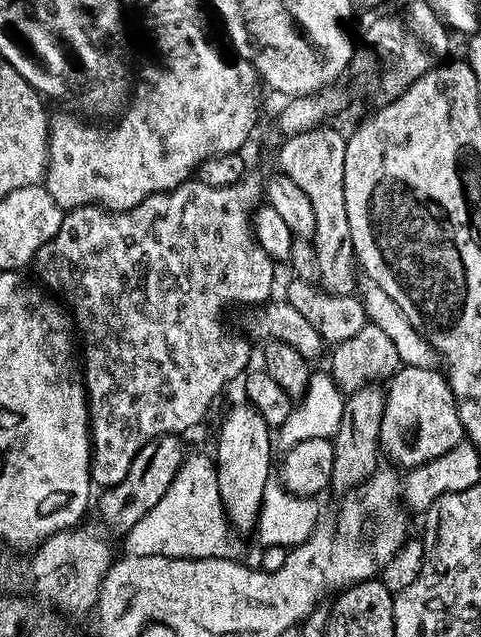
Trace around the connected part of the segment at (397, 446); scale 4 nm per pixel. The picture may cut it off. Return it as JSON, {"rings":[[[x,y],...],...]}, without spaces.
{"rings":[[[402,366],[389,379],[390,387],[387,385],[384,390],[386,403],[380,420],[378,448],[403,471],[428,464],[428,460],[436,460],[436,456],[444,456],[444,452],[464,438],[450,383],[436,371],[429,366]]]}

